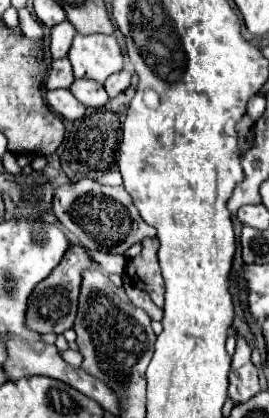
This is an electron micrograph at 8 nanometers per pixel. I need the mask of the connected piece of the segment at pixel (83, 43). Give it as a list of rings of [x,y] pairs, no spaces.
[[[76,34],[68,60],[76,78],[90,78],[100,84],[104,84],[110,74],[124,68],[122,50],[116,38],[106,34]]]

